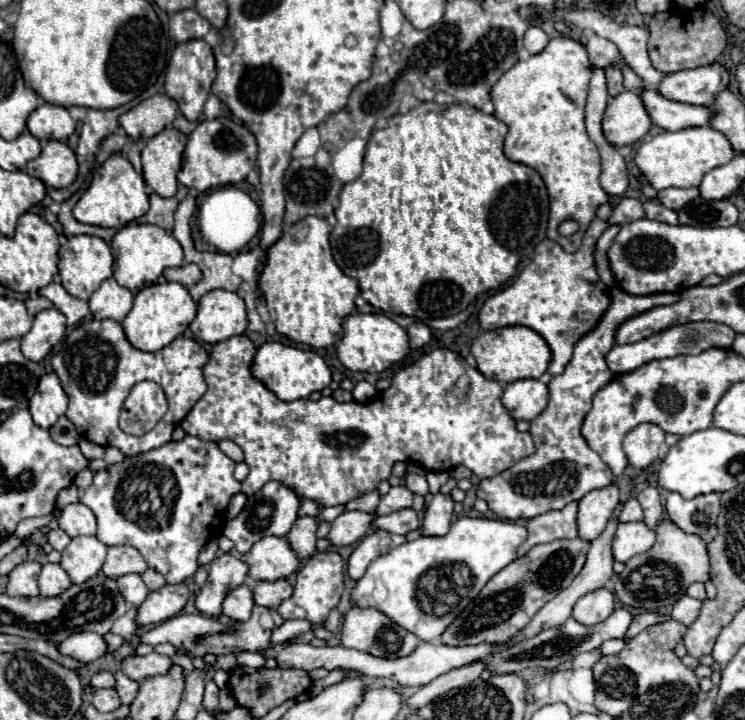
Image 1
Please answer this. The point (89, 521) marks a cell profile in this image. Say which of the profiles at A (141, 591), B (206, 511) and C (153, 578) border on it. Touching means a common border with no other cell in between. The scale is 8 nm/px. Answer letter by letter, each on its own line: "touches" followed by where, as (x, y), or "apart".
A: apart
B: touches (93, 514)
C: apart

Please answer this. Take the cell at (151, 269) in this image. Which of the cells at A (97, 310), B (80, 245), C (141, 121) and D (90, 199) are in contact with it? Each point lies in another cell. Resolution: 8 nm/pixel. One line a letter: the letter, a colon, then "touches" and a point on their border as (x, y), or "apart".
A: touches (122, 285)
B: touches (113, 258)
C: apart
D: touches (127, 223)

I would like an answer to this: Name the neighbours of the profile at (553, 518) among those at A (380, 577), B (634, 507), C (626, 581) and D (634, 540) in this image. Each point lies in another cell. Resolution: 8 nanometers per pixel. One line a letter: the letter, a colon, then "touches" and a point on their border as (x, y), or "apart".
A: touches (525, 540)
B: apart
C: apart
D: apart

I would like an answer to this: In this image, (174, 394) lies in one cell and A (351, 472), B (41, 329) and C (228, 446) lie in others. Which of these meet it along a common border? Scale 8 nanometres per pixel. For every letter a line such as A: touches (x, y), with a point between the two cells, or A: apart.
A: touches (203, 394)
B: touches (63, 337)
C: apart

